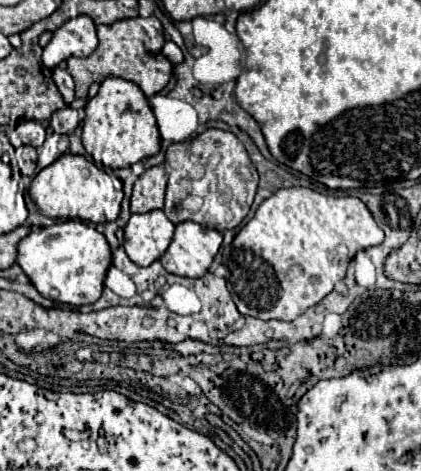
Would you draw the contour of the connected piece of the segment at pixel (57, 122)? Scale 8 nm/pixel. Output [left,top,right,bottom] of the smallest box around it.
[51,108,79,134]

